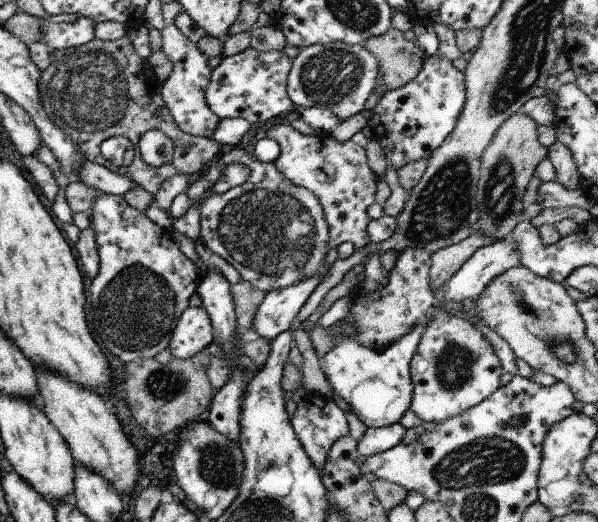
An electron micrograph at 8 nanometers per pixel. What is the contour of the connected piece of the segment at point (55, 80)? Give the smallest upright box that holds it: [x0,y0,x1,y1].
[38,36,223,195]

